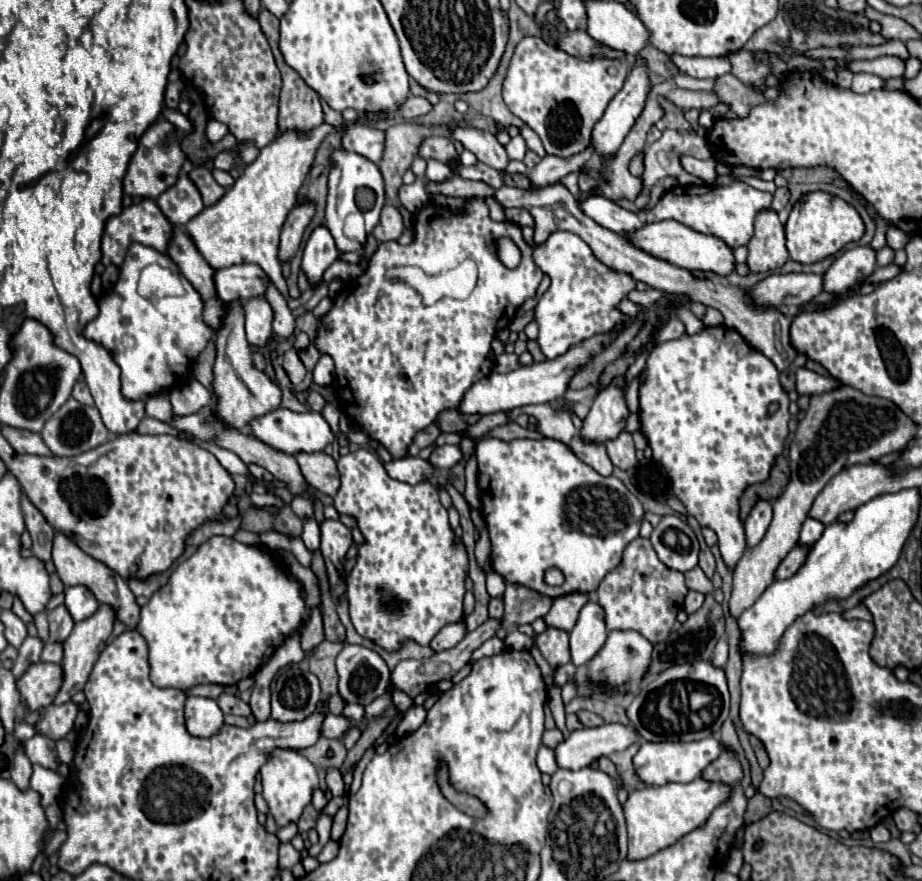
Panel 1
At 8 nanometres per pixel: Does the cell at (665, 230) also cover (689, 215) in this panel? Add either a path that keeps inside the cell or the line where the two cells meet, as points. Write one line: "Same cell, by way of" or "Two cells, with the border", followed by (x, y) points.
Two cells, with the border (644, 222), (655, 223), (655, 221), (675, 220), (686, 225), (688, 228), (694, 229), (697, 233), (718, 237), (727, 247), (733, 250)

